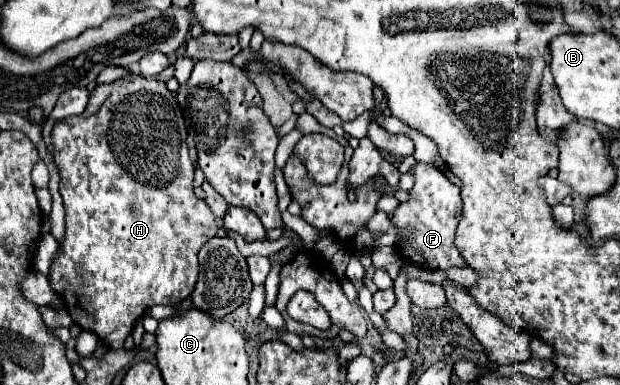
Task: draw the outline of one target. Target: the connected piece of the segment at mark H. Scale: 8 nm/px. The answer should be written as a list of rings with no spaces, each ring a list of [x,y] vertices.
[[[130,74],[122,80],[116,80],[112,84],[102,84],[96,86],[94,92],[90,94],[88,106],[80,116],[68,116],[62,120],[54,122],[52,128],[52,146],[54,146],[54,162],[58,164],[60,170],[60,194],[64,200],[64,210],[66,210],[66,232],[64,238],[60,240],[58,252],[50,264],[50,286],[52,290],[64,300],[66,312],[72,316],[74,324],[78,324],[82,330],[94,332],[102,344],[110,350],[118,350],[124,346],[126,336],[132,332],[136,322],[144,318],[142,314],[150,310],[154,304],[176,304],[188,298],[196,286],[198,280],[198,260],[196,254],[198,250],[208,242],[208,238],[216,236],[218,226],[216,226],[216,216],[212,214],[210,206],[196,198],[194,194],[194,164],[188,156],[188,144],[186,144],[186,126],[182,118],[182,110],[176,102],[176,96],[166,88],[164,82],[158,82],[154,78],[144,78],[138,74]]]

